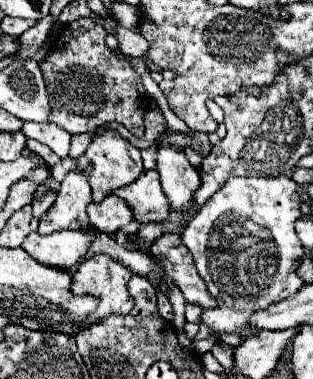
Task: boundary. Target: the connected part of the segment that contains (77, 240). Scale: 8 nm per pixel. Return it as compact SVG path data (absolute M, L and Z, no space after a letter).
M58 231L52 235L30 233L22 243L22 249L38 263L60 269L74 269L76 263L80 263L80 259L86 255L90 241L92 235L78 231Z

